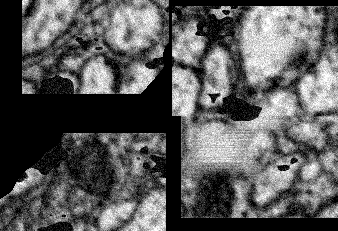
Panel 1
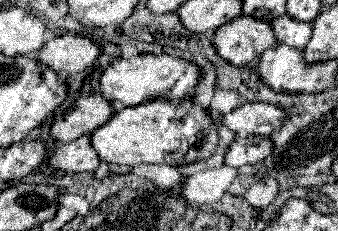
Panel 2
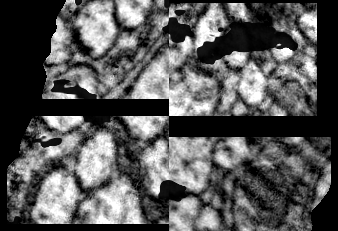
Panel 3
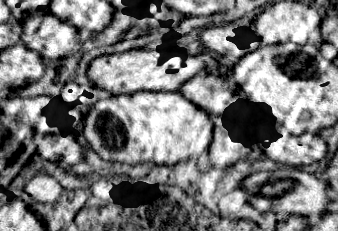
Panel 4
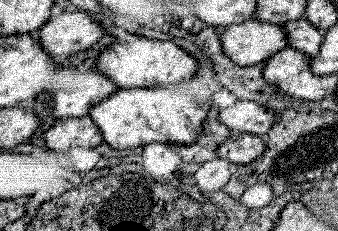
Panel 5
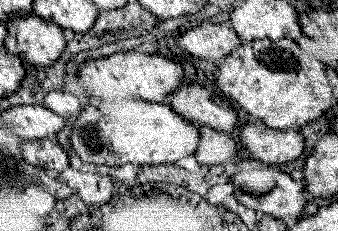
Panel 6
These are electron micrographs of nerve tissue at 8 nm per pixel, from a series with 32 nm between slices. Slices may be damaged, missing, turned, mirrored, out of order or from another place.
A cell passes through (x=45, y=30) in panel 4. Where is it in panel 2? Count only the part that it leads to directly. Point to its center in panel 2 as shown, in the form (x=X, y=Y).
(x=242, y=42)

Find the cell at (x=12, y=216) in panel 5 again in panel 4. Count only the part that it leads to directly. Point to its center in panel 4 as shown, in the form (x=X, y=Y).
(x=293, y=228)

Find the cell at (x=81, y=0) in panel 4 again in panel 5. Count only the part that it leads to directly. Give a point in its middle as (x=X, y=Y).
(x=227, y=5)

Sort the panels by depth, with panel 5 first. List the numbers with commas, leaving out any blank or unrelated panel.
5, 3, 1, 2, 6, 4

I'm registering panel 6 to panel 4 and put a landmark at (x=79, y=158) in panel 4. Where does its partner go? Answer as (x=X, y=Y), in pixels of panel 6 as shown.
(x=61, y=163)

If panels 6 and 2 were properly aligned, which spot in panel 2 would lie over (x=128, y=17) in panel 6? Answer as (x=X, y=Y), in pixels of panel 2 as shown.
(x=151, y=19)

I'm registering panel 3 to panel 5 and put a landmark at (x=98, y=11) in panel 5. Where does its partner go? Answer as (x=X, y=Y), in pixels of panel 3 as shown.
(x=86, y=133)

